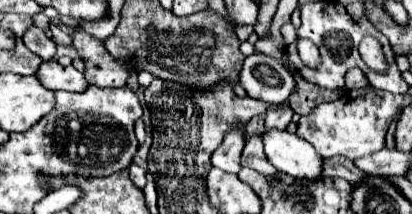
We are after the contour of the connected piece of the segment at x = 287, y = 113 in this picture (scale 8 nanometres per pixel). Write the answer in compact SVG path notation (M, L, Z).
M289 107L267 111L265 129L287 129L287 125L291 123L291 115L293 115L293 111Z

